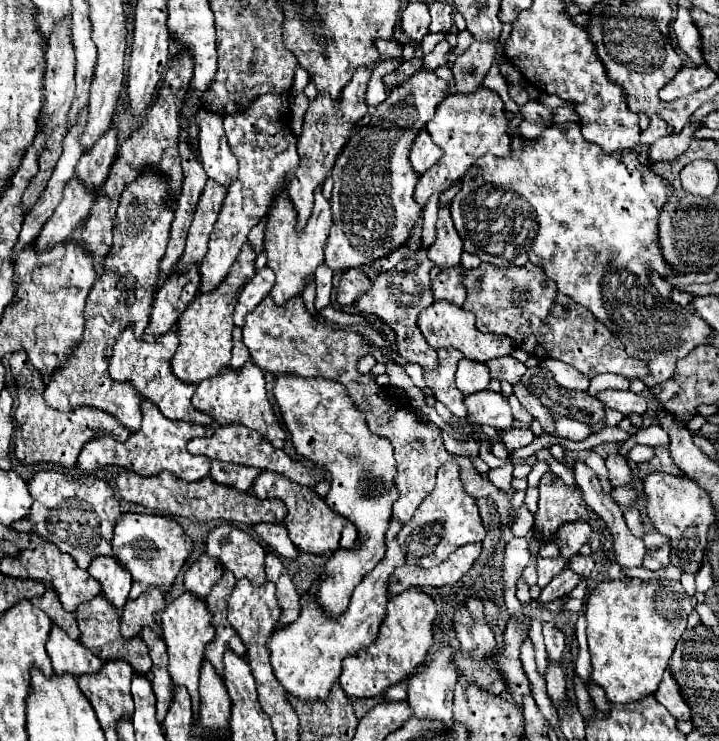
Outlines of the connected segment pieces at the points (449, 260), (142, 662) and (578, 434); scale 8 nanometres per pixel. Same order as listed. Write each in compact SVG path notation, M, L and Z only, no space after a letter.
M441 207L437 221L437 241L429 247L427 255L441 271L445 271L461 263L461 253L463 253L463 241L453 227L449 207Z
M99 595L99 597L95 597L87 603L81 603L75 611L75 617L77 617L79 629L81 629L79 643L83 647L89 647L89 651L93 651L93 655L97 655L101 661L113 661L113 659L127 661L137 675L147 675L151 671L151 659L149 659L149 653L147 653L147 645L143 643L141 637L125 639L119 633L117 609L103 595Z
M551 411L553 415L553 421L557 425L557 435L559 437L565 437L565 439L571 439L571 441L583 441L587 439L589 435L601 431L601 429L595 429L595 427L589 427L589 425L583 425L579 421L573 421L569 417L561 417L559 413Z

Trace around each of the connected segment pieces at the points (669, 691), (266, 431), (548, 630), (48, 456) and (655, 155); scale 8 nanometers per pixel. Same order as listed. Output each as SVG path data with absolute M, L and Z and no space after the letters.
M667 669L657 691L655 691L655 697L659 703L663 703L675 719L679 721L691 721L691 709L689 705L685 703L683 695L681 695L681 689L677 687L677 681L673 679L673 673Z
M247 363L239 373L235 373L233 369L225 369L225 371L221 371L221 375L201 381L193 395L193 407L201 413L211 415L215 419L215 423L219 423L219 425L241 423L241 425L261 433L277 449L281 449L285 443L285 429L281 427L281 423L267 399L263 371L257 365Z
M543 621L541 627L543 627L543 637L545 637L545 647L547 647L549 659L559 661L565 651L565 635L551 621Z
M17 351L9 359L11 373L15 377L17 385L17 409L15 409L15 423L17 423L17 433L15 433L15 457L23 465L35 465L35 463L53 463L71 469L77 463L77 455L81 453L83 445L111 435L117 441L127 441L129 431L117 423L111 415L105 411L95 411L91 407L79 407L77 411L71 413L61 413L51 409L45 399L45 383L41 373L29 363L29 357L25 357L25 351Z
M687 125L679 135L665 135L659 141L655 141L649 149L649 163L657 163L657 161L673 161L675 157L679 157L681 153L687 151L687 147L693 141L693 133L695 127Z

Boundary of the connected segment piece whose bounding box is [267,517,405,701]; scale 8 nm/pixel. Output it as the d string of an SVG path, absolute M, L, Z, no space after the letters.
M391 517L389 529L387 529L387 551L385 557L375 565L371 573L363 577L363 581L353 589L353 595L349 599L347 609L339 617L329 617L325 609L317 601L319 581L311 585L311 589L301 595L301 615L295 623L275 631L269 637L267 649L271 657L271 667L275 671L275 677L285 687L289 695L301 697L301 699L325 699L333 687L333 683L341 675L341 663L347 655L357 653L361 647L371 645L377 639L379 625L385 617L385 605L389 601L389 579L395 571L395 567L405 565L405 555L397 543L397 535L401 531L403 523L397 517Z

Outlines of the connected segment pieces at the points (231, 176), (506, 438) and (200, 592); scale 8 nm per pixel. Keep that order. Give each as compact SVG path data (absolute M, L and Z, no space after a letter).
M199 109L195 115L199 125L199 157L207 177L215 179L223 187L229 187L237 179L237 157L225 139L223 117L211 111Z
M521 427L521 429L511 429L511 431L503 431L501 433L501 439L505 445L515 445L515 449L521 449L525 445L529 445L535 435L527 429L527 427Z
M203 553L185 573L185 589L193 593L197 599L205 601L213 583L217 583L221 575L223 575L221 563L217 563L217 559L211 559L207 553Z

